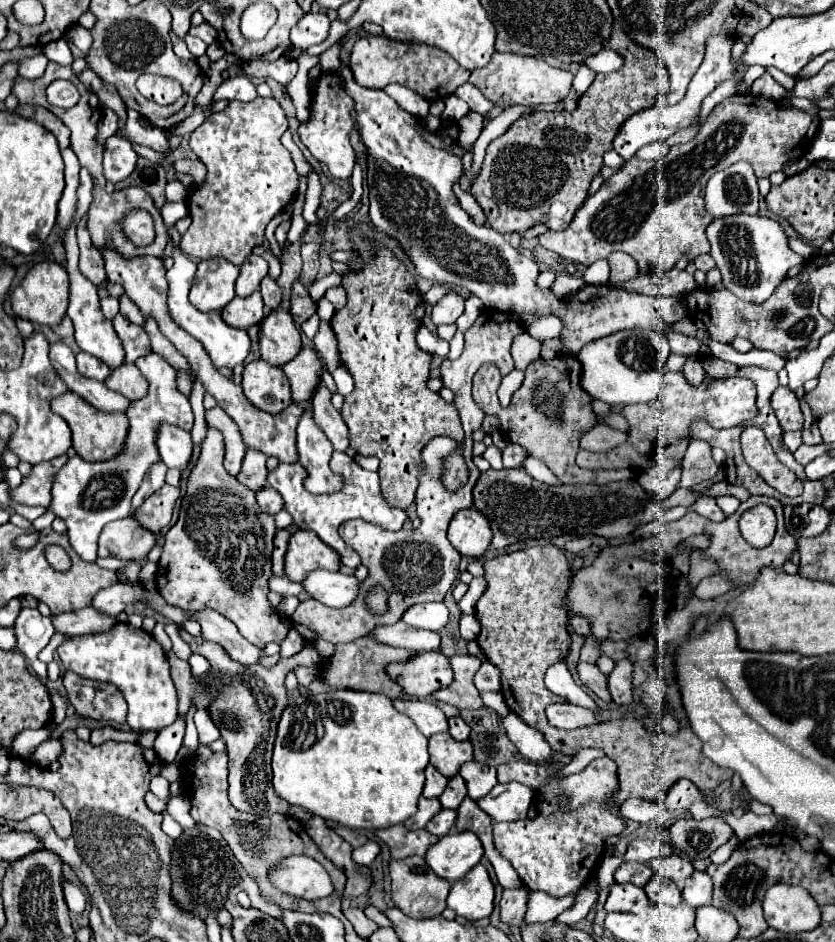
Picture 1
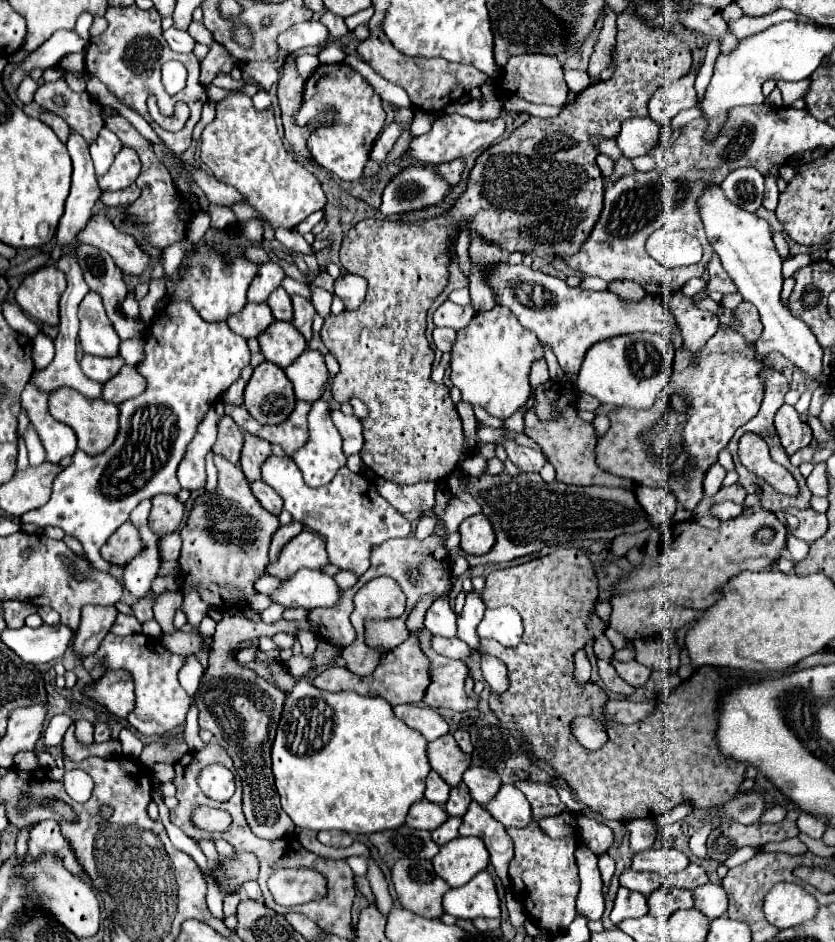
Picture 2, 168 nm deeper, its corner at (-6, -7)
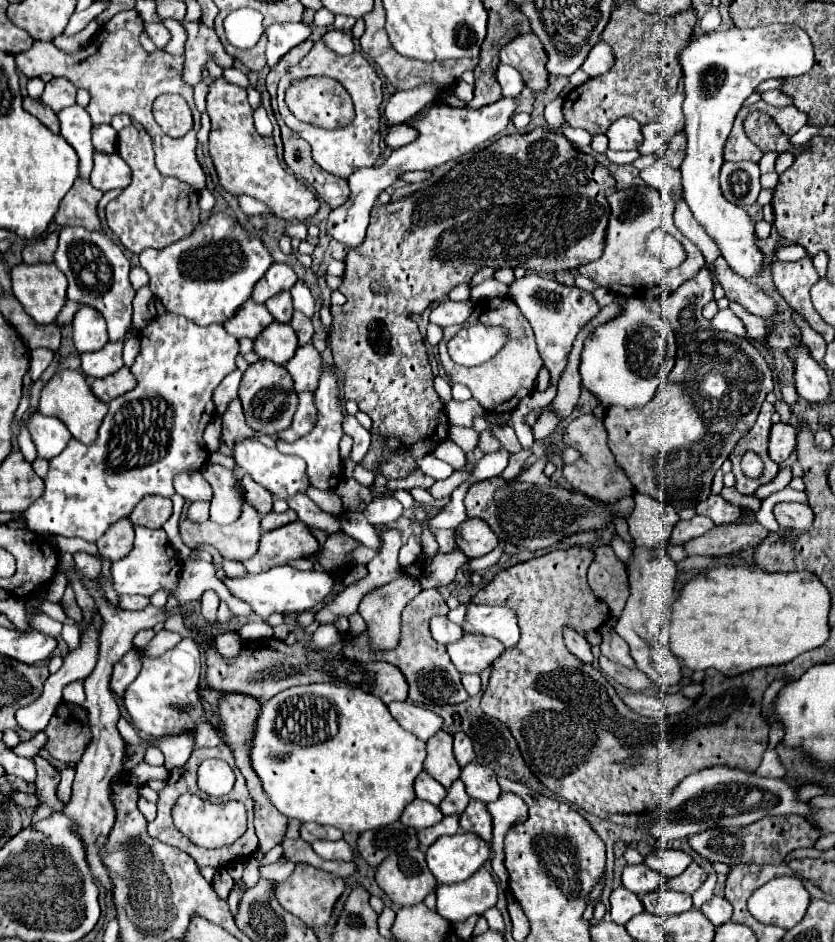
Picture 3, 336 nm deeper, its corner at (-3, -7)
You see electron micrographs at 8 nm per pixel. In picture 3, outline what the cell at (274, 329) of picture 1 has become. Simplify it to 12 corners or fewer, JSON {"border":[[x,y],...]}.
{"border":[[272,322],[254,340],[254,352],[286,364],[298,348],[290,324]]}

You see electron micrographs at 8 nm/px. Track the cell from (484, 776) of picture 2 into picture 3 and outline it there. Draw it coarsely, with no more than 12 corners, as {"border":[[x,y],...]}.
{"border":[[470,762],[462,782],[474,800],[494,802],[500,796],[496,772]]}

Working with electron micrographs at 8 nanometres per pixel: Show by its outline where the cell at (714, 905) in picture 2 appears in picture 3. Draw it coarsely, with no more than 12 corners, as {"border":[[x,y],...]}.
{"border":[[712,896],[700,912],[720,926],[730,920],[732,904]]}

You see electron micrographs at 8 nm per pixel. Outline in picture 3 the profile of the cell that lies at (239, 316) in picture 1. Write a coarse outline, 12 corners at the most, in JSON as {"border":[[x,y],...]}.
{"border":[[252,300],[224,322],[234,338],[254,340],[270,322]]}

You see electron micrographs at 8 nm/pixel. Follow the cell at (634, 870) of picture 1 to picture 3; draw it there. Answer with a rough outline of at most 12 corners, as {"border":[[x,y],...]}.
{"border":[[646,864],[626,866],[624,888],[644,896],[660,886]]}

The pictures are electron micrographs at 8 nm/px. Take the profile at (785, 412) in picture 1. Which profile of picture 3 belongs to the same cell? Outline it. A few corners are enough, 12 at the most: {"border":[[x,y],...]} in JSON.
{"border":[[784,422],[770,430],[772,460],[786,462],[796,448],[798,430]]}

